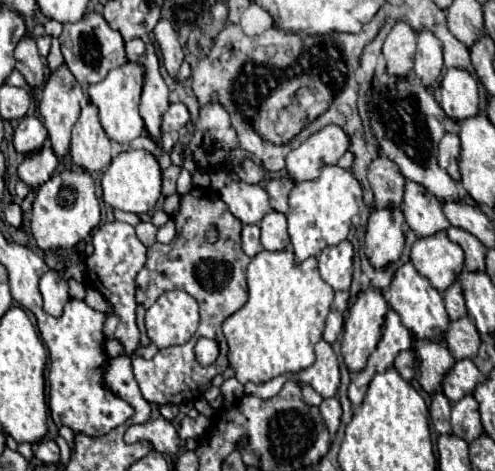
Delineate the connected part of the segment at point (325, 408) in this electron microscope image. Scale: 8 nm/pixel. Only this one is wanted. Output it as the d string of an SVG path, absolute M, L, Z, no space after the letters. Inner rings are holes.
M326 398L326 400L322 400L320 414L322 414L322 418L324 418L330 434L336 434L336 430L340 426L340 416L342 416L342 408L340 408L338 398Z

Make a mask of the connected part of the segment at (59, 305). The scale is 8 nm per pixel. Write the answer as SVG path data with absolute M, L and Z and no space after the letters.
M46 272L40 278L40 294L44 294L44 312L60 316L64 304L70 300L68 284L60 278L60 272Z

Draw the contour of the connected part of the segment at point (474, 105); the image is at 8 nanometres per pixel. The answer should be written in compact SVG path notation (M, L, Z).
M448 70L442 78L440 106L448 118L462 122L478 114L478 84L466 70Z

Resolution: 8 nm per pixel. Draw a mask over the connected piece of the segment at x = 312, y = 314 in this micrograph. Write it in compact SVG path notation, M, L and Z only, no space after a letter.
M262 250L248 264L248 292L248 302L222 324L236 380L262 384L280 374L312 366L314 344L322 340L326 316L334 300L332 286L318 274L316 258L296 264L290 250Z

